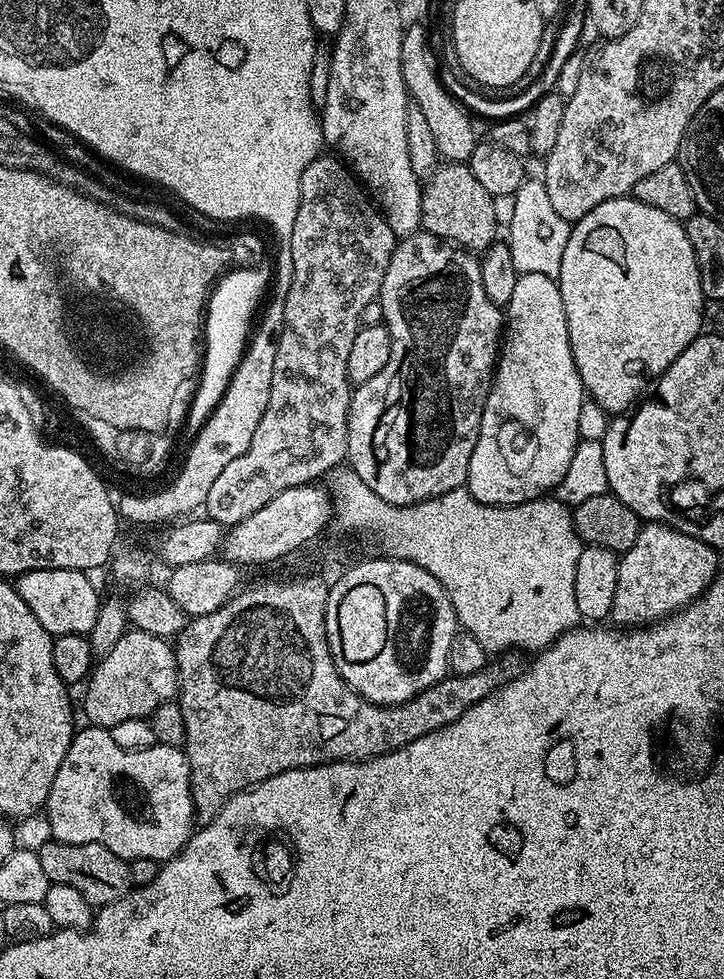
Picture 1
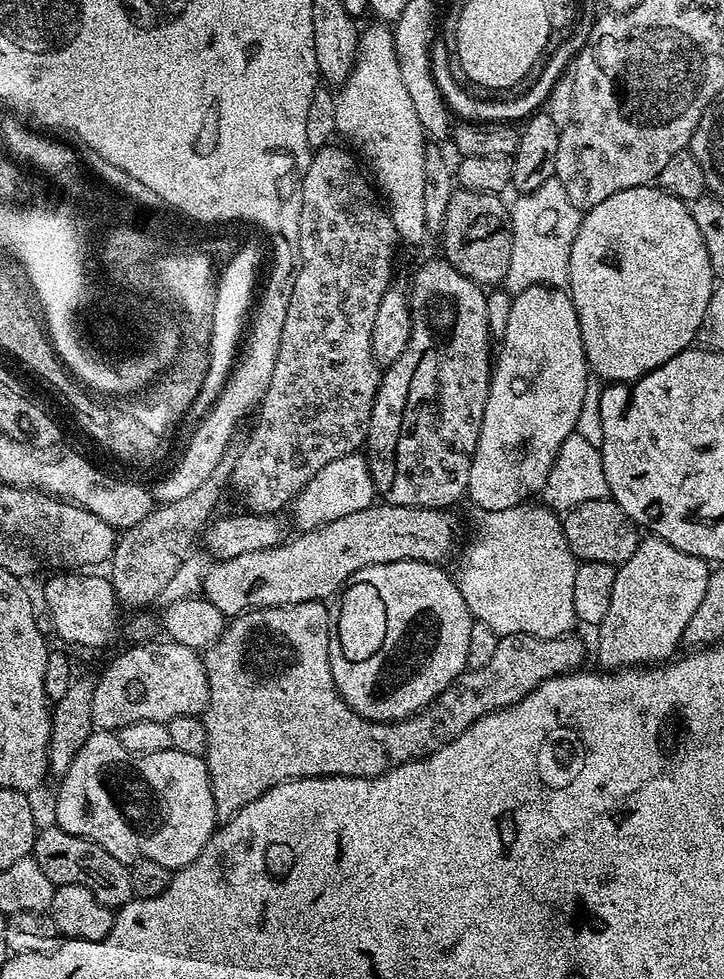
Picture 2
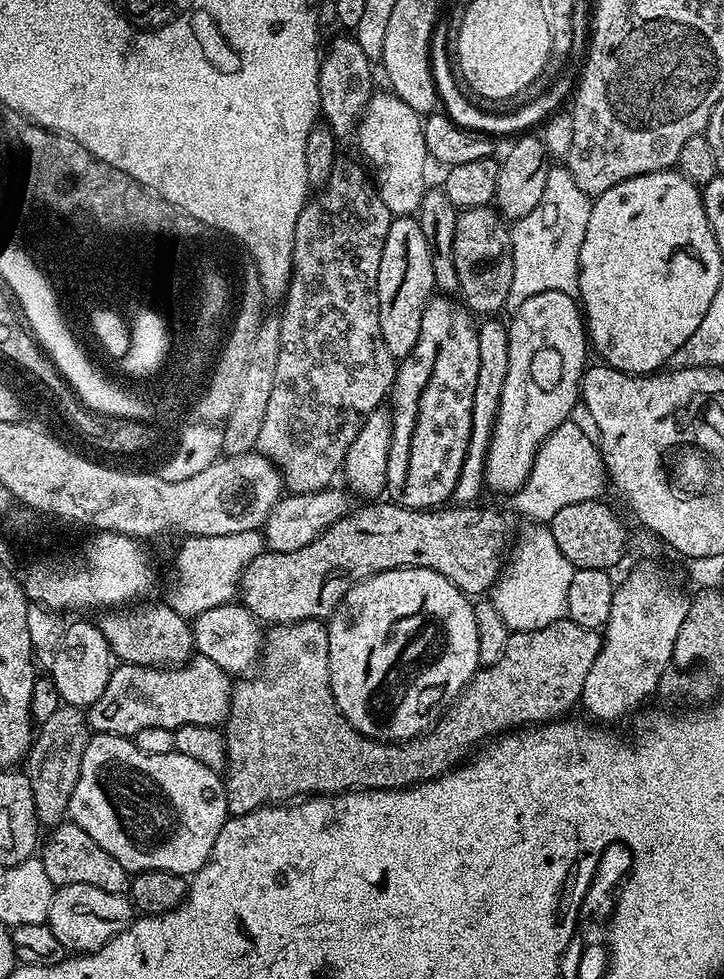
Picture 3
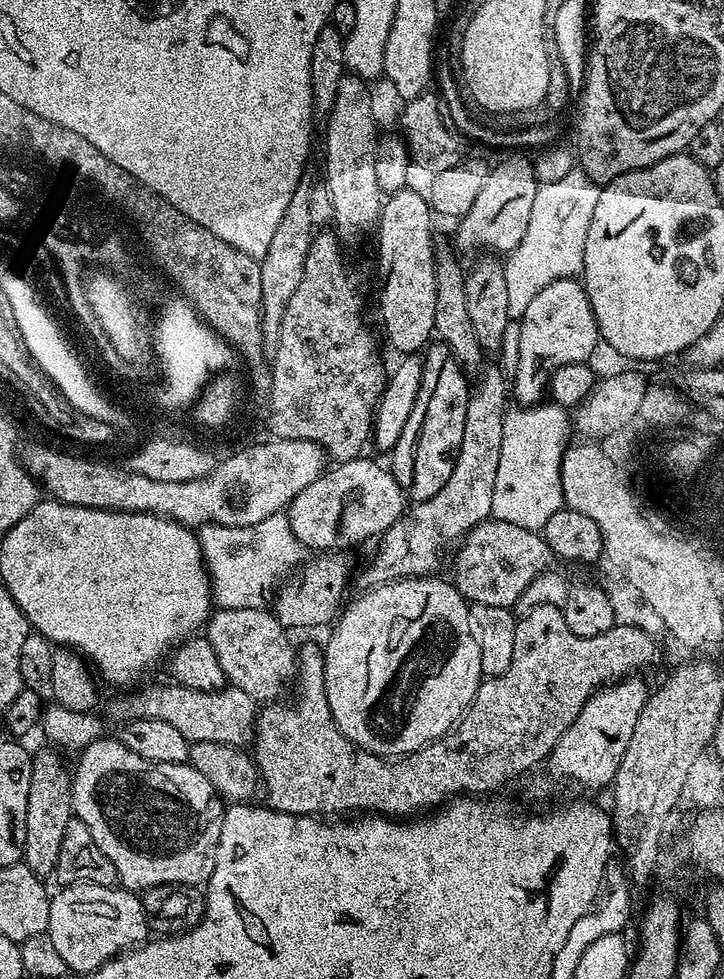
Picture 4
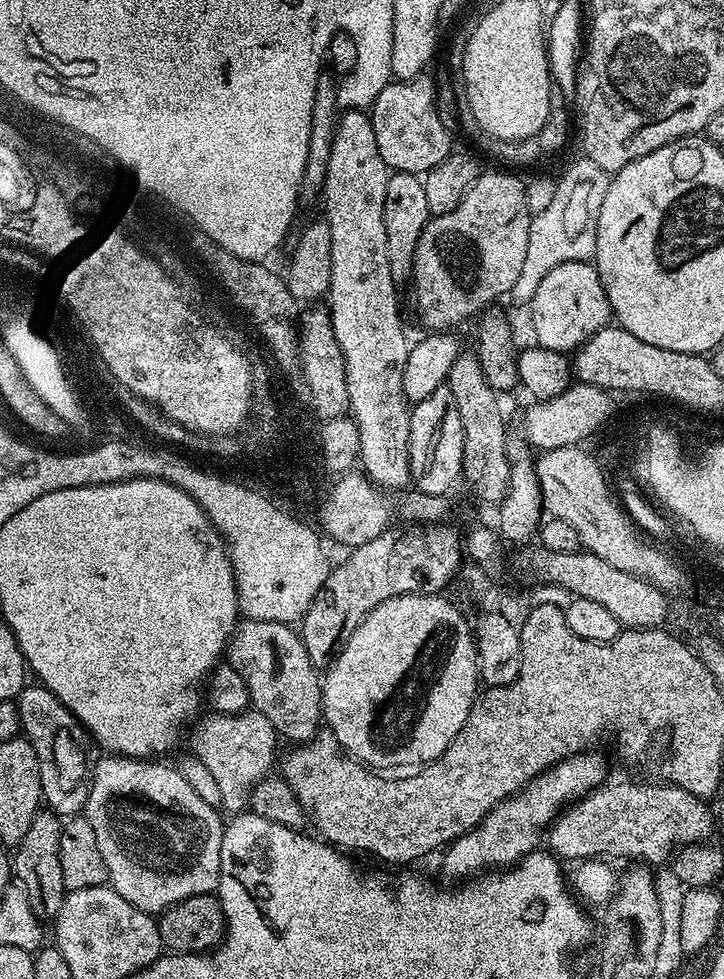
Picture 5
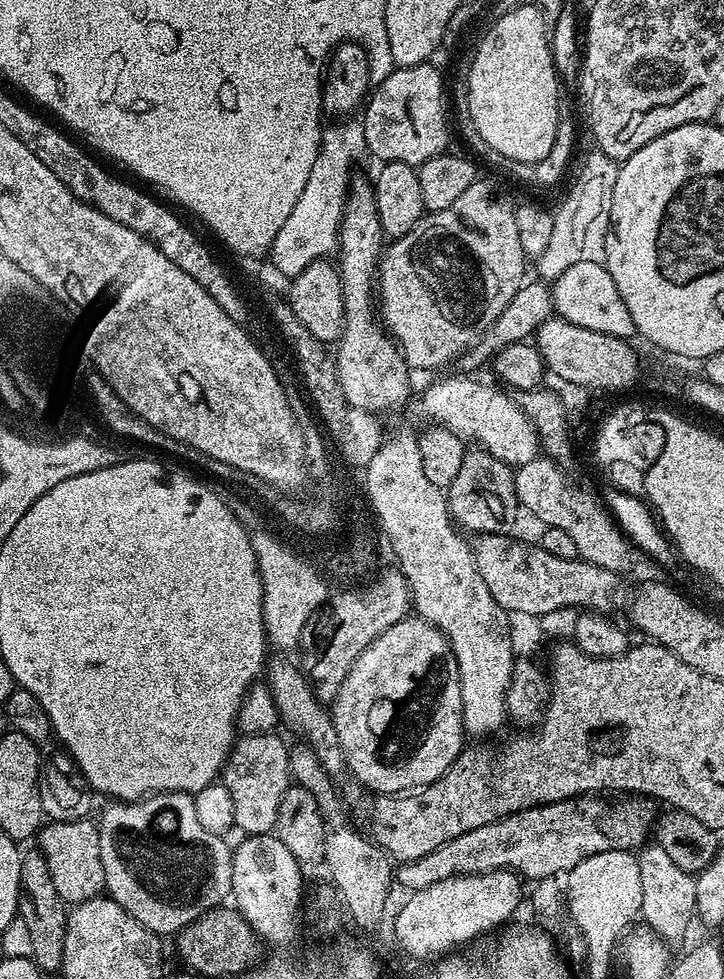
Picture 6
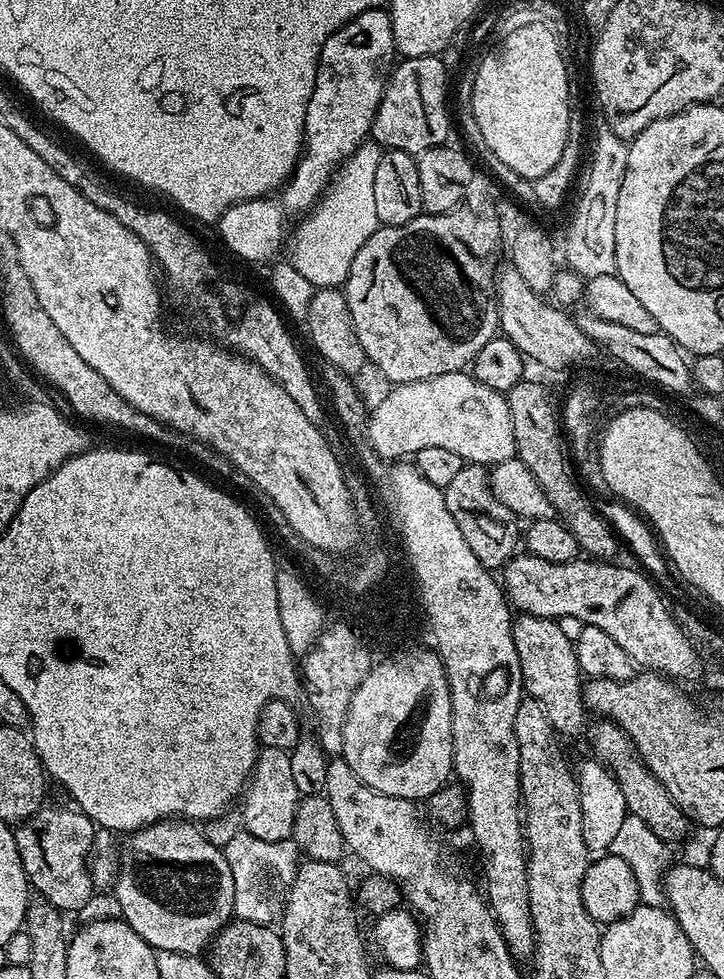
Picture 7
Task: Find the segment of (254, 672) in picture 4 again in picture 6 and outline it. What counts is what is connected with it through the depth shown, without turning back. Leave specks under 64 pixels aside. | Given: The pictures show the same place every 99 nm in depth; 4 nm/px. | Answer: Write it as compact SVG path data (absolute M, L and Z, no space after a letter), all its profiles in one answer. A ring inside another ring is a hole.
M276 660L267 665L266 668L266 683L271 689L274 696L274 702L278 706L280 711L280 718L283 727L293 728L297 732L297 737L302 738L303 743L311 746L314 750L314 754L318 754L318 762L322 762L322 766L326 766L326 770L334 778L339 777L339 772L345 771L346 765L344 762L344 751L342 746L338 746L338 730L334 730L334 722L332 721L332 713L321 702L319 698L312 692L312 685L305 673L301 671L295 663L291 664L288 660Z

